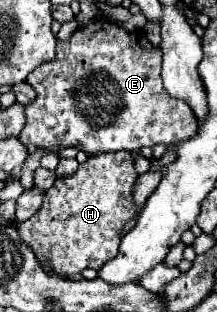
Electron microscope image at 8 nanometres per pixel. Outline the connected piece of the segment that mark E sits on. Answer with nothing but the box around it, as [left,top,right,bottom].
[18,18,198,156]

